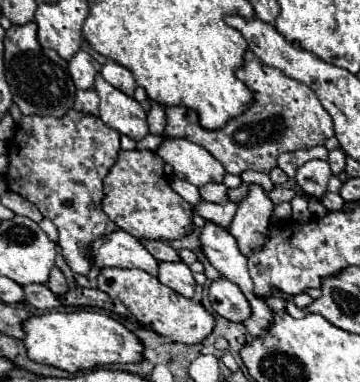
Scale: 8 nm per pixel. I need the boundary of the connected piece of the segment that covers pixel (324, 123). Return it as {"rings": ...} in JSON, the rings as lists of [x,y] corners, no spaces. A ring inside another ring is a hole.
{"rings":[[[251,51],[245,53],[245,65],[235,73],[253,93],[255,103],[237,119],[231,119],[223,129],[207,131],[197,123],[197,115],[185,107],[167,107],[167,127],[165,137],[185,137],[201,147],[205,147],[227,173],[241,175],[247,169],[269,173],[277,165],[281,153],[291,153],[299,149],[309,149],[323,145],[333,137],[333,121],[329,113],[319,103],[311,87],[301,81],[285,77],[279,69],[263,65]]]}

